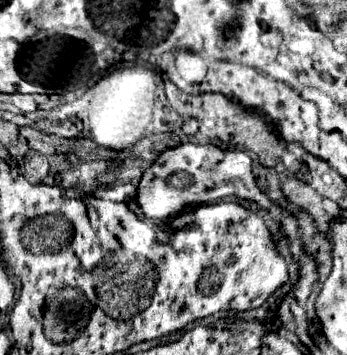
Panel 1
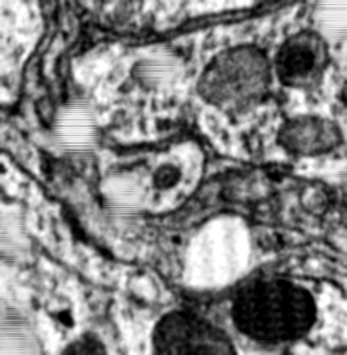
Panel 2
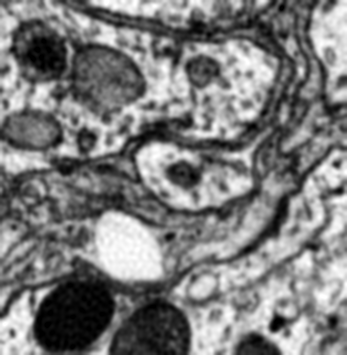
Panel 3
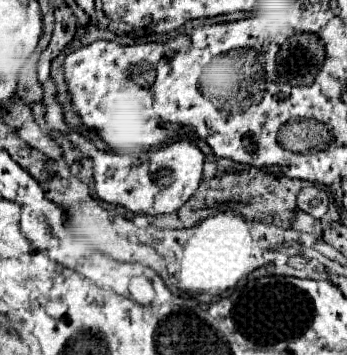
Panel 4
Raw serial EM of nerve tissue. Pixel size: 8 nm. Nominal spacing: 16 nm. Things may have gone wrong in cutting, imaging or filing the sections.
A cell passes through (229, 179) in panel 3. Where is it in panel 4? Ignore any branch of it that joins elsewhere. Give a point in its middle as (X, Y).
(159, 183)

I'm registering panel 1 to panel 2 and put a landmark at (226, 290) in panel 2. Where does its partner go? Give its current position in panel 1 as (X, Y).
(107, 75)

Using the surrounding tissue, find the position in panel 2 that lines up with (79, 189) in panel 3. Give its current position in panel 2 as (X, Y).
(263, 196)

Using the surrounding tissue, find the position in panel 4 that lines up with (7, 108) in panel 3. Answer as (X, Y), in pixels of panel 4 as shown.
(331, 113)

